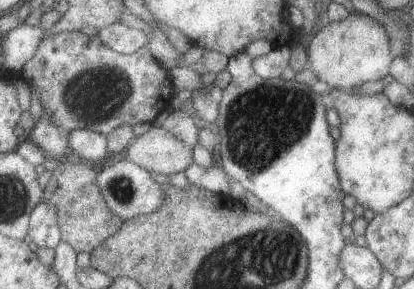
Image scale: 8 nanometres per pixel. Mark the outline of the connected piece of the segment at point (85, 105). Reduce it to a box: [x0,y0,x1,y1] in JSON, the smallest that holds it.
[21,31,177,135]

